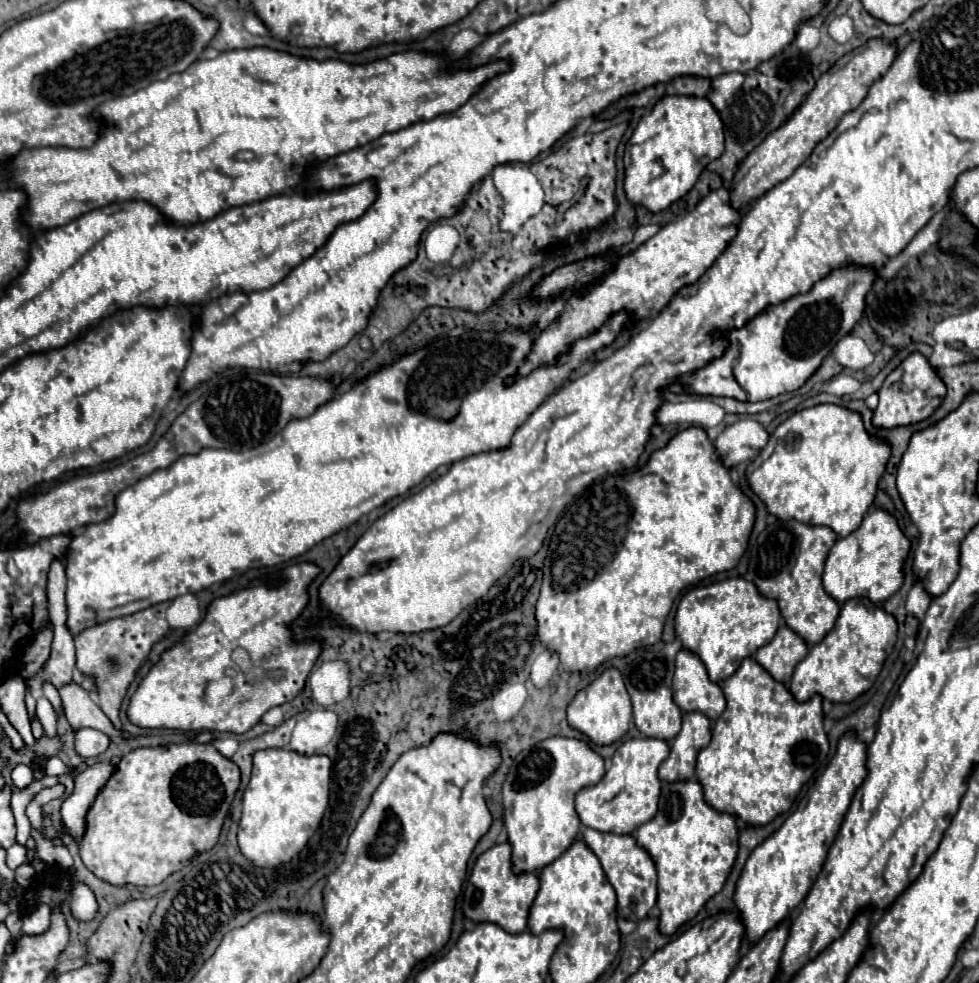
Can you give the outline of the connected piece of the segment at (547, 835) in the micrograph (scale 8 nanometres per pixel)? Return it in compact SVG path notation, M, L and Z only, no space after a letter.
M554 736L520 752L502 786L504 824L512 844L514 872L538 872L556 860L580 834L574 796L584 786L598 784L604 776L604 758L584 740Z

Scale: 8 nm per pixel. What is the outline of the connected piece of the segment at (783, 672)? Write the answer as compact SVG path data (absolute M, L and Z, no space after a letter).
M784 624L766 646L758 648L754 660L760 662L774 680L788 686L796 664L806 656L806 652L808 644Z

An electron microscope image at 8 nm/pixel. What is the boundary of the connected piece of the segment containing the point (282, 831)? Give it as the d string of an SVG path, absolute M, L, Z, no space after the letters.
M286 748L260 750L242 798L238 846L256 866L276 868L296 856L318 830L328 808L332 762L324 754L300 756Z

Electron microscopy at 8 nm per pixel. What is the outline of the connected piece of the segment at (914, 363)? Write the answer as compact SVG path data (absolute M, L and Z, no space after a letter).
M912 352L886 376L882 388L878 390L878 396L880 402L878 408L874 410L872 422L876 428L894 428L894 426L906 426L928 418L944 400L946 386L936 374L936 370L930 366L928 358L920 352Z

